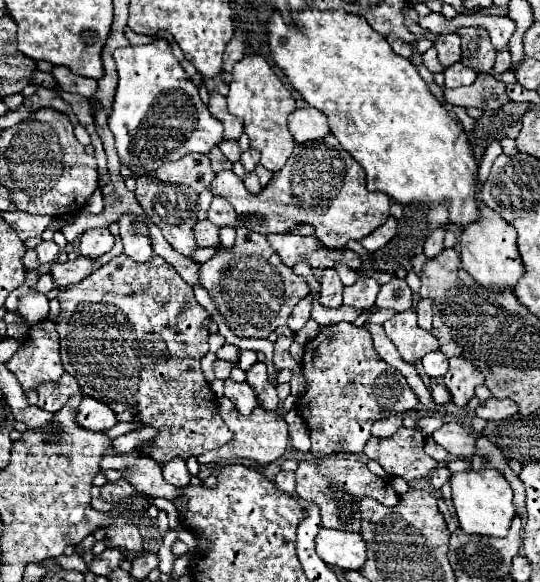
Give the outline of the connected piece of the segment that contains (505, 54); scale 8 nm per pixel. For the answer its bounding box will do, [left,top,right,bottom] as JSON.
[493,48,511,74]

